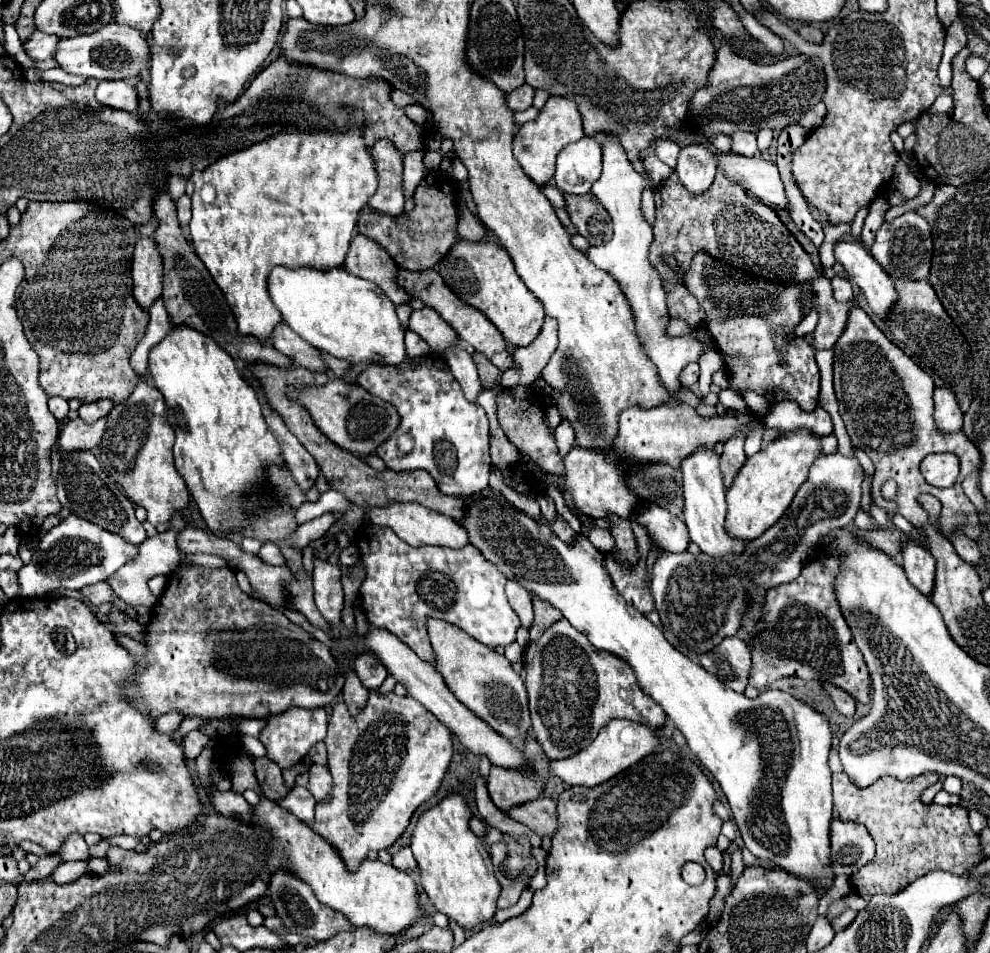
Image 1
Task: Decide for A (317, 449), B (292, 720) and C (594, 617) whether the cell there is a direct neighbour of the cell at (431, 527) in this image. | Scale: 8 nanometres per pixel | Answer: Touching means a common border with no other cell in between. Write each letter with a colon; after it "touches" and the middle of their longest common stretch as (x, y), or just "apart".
A: touches (414, 503)
B: apart
C: touches (464, 529)

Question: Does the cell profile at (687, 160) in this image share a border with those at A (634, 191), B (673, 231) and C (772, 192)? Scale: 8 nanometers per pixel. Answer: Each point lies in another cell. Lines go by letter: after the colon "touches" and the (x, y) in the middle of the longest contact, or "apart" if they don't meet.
A: apart
B: touches (689, 190)
C: touches (715, 160)

